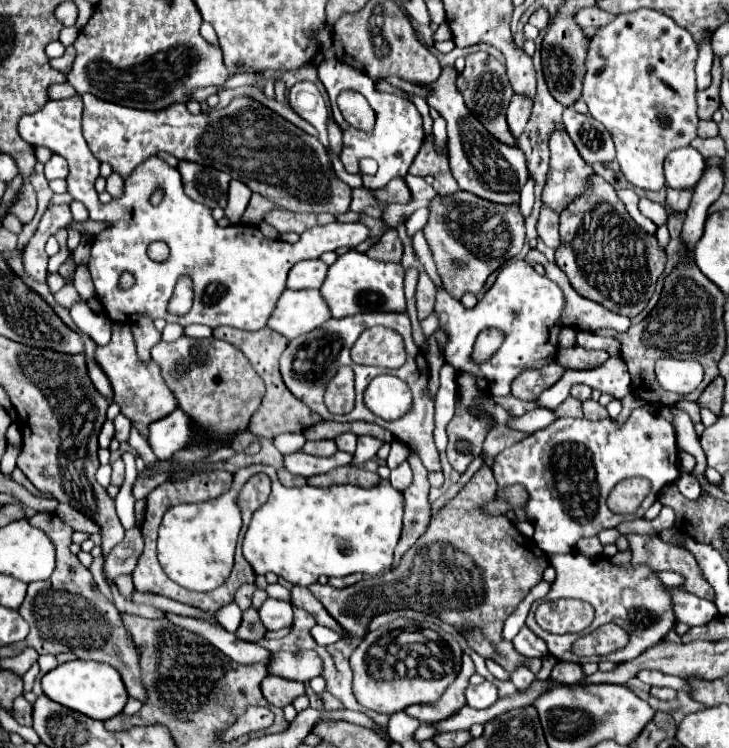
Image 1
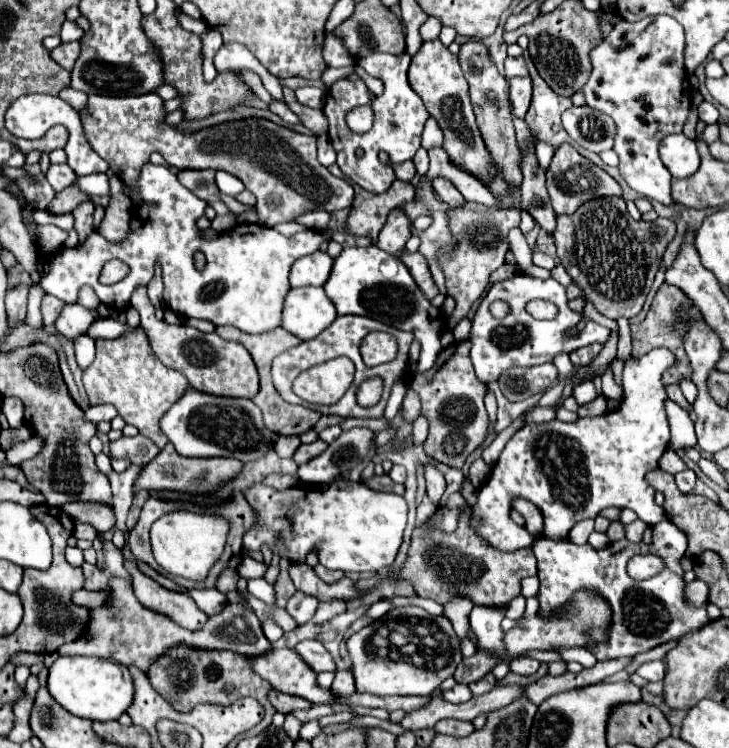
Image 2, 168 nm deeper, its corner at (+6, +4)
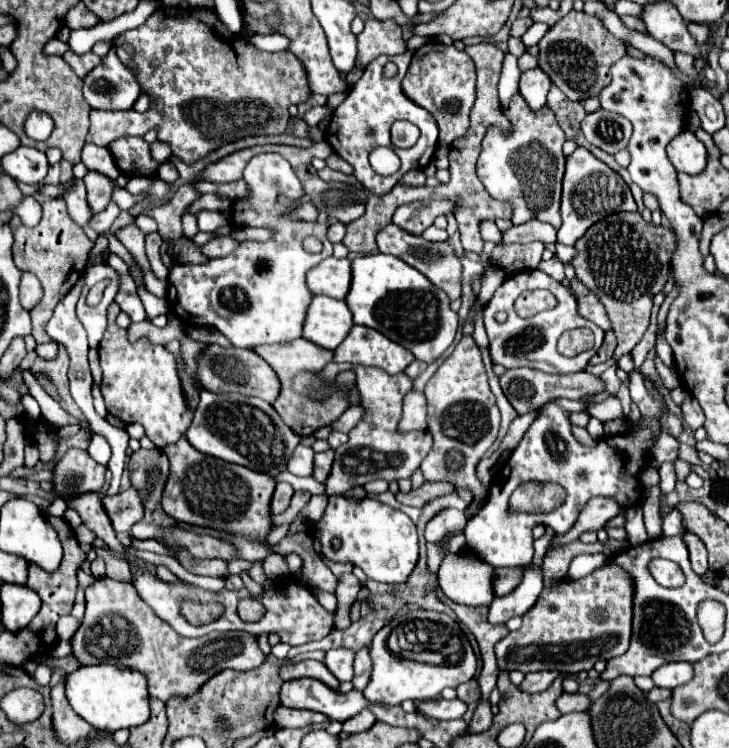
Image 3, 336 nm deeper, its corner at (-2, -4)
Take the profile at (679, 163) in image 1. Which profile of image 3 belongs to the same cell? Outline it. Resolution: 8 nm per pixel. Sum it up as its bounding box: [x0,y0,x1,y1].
[667,130,707,174]

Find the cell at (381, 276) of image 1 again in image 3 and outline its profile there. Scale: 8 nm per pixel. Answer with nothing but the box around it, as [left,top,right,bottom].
[345,254,457,364]

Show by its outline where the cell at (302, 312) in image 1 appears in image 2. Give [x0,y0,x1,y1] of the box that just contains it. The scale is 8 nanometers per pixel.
[283,288,337,340]

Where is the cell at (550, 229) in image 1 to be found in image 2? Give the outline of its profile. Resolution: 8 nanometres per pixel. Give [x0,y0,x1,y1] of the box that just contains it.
[519,138,557,234]

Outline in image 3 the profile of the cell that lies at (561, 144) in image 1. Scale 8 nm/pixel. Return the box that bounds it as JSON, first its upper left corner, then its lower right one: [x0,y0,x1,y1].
[557,148,637,244]

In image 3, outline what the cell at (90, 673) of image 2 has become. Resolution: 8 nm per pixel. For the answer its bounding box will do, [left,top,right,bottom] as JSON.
[65,664,149,732]

